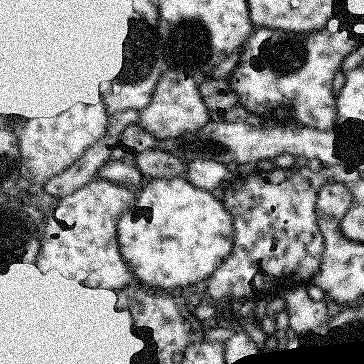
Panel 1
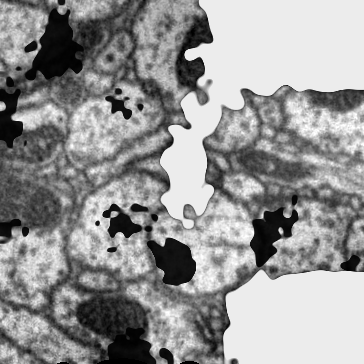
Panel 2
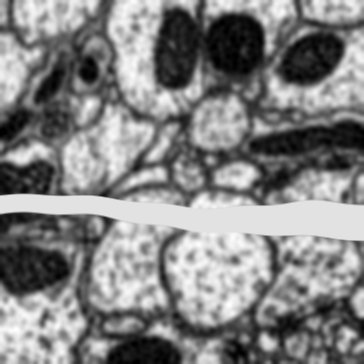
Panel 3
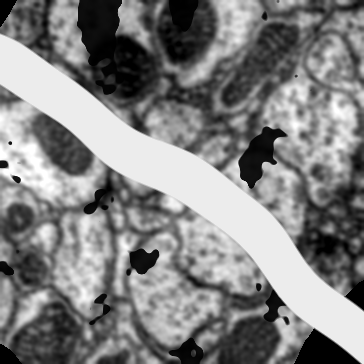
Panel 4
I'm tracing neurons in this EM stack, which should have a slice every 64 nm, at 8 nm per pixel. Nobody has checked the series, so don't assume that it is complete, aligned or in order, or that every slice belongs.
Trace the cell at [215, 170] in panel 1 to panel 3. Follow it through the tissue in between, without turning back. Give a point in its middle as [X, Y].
[242, 176]

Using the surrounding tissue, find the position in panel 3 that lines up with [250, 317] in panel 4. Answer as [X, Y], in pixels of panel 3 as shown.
[167, 341]

